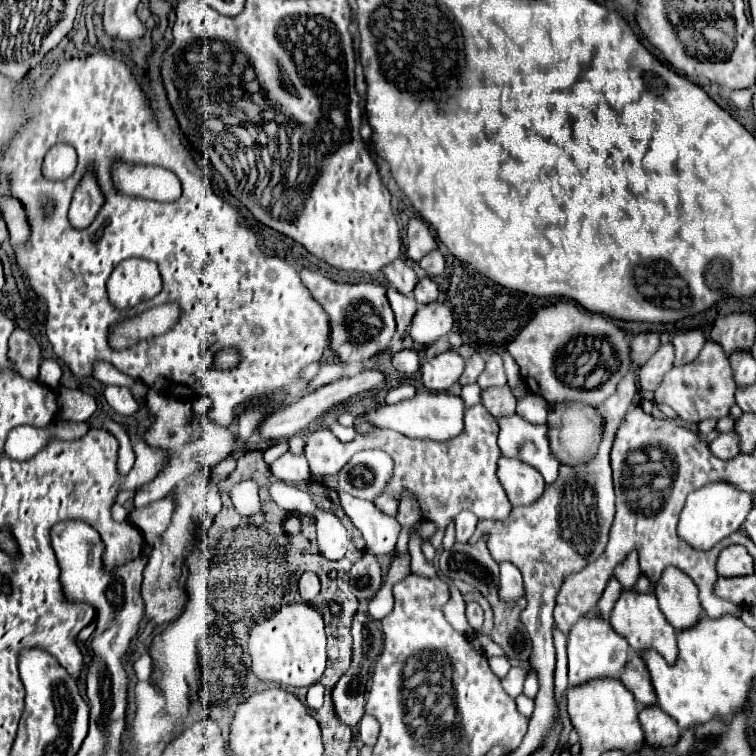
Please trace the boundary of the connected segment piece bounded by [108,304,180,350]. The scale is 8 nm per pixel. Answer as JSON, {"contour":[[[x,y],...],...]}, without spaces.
{"contour":[[[154,306],[144,310],[144,314],[124,318],[116,326],[112,326],[108,334],[108,344],[112,350],[126,350],[136,346],[136,342],[146,342],[148,338],[156,338],[156,334],[166,334],[180,318],[180,306]]]}

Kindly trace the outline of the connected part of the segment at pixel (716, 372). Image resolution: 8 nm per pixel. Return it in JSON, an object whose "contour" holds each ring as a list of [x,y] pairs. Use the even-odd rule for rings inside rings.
{"contour":[[[708,340],[694,362],[676,366],[664,376],[662,384],[654,392],[654,402],[668,404],[684,422],[700,422],[706,418],[728,416],[730,406],[734,404],[734,392],[736,392],[736,384],[732,378],[728,356],[722,352],[718,344]]]}

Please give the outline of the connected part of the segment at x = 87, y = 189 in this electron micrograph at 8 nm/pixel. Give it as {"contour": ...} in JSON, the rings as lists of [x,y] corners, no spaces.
{"contour":[[[86,170],[74,192],[74,200],[70,206],[70,224],[74,228],[88,228],[94,222],[96,214],[102,210],[102,202],[104,194],[98,186],[94,170]]]}

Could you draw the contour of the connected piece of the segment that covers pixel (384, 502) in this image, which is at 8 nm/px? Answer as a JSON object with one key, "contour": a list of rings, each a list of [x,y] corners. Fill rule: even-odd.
{"contour":[[[384,492],[384,494],[380,494],[380,498],[376,498],[376,500],[374,500],[374,504],[377,508],[389,515],[396,515],[398,511],[398,501],[392,498],[390,494]]]}

